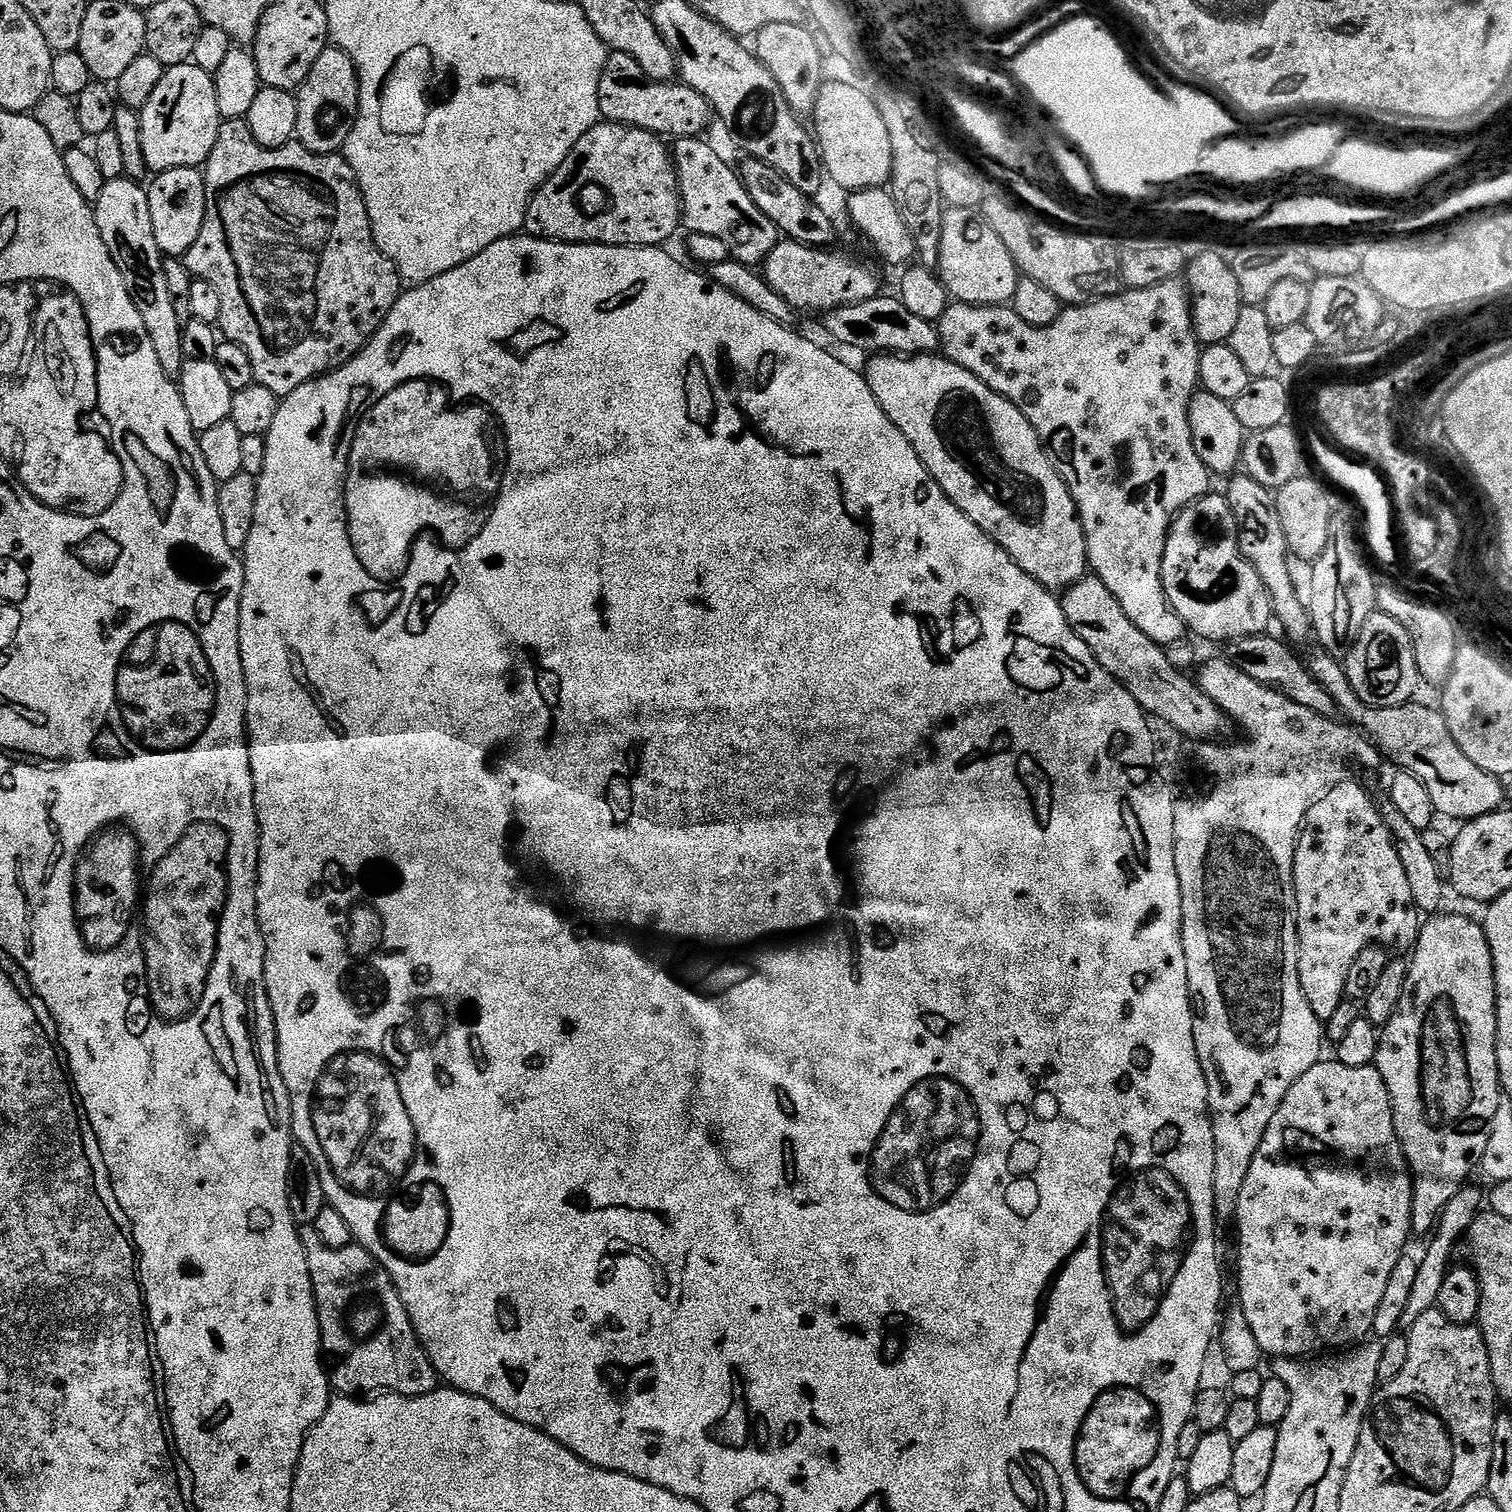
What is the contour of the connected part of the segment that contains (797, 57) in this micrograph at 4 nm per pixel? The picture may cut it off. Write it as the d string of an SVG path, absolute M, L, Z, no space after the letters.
M795 23L768 24L754 36L754 53L764 63L766 70L774 74L774 82L778 82L789 106L797 114L805 114L804 112L811 113L815 109L816 96L823 90L826 77L824 68L820 65L821 41L812 32L813 37L796 27Z

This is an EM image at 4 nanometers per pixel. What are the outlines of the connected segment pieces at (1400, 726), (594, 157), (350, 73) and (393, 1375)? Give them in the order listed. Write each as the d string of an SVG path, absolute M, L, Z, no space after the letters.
M1320 655L1324 656L1308 660L1306 667L1312 677L1327 690L1330 698L1334 698L1339 715L1349 725L1362 730L1363 735L1371 740L1387 759L1389 756L1397 764L1397 769L1413 772L1422 782L1422 786L1426 786L1427 792L1430 793L1430 802L1434 802L1441 817L1449 816L1452 820L1467 822L1491 812L1501 811L1505 807L1501 777L1492 776L1486 770L1474 766L1474 762L1470 762L1470 758L1462 754L1458 742L1454 742L1446 726L1443 711L1435 707L1427 708L1424 704L1416 704L1417 702L1389 708L1370 708L1354 694L1343 663L1335 655Z
M607 122L595 124L595 126L593 126L593 128L591 128L586 134L582 134L582 138L578 138L578 142L574 146L574 150L570 150L570 154L566 158L566 162L562 162L562 166L558 166L558 170L556 171L556 173L554 173L545 184L540 185L540 187L536 189L532 197L532 201L528 203L528 213L526 214L526 218L524 219L524 228L526 229L527 235L539 236L542 240L562 240L566 244L626 244L633 248L647 248L649 246L667 245L667 240L670 239L676 231L681 231L682 209L680 206L680 183L678 182L678 178L676 177L676 165L674 163L674 156L670 151L669 145L667 148L667 146L664 144L667 143L665 143L665 141L661 139L661 137L655 136L653 132L647 132L646 130L642 130L641 128L631 128L630 126L626 126L625 124L609 124Z
M338 47L325 48L322 54L318 54L318 62L314 62L310 74L306 74L300 83L295 98L298 102L295 135L298 143L314 154L330 156L339 153L346 138L350 138L350 130L354 130L360 105L360 83L354 62Z
M311 1226L300 1228L300 1240L306 1250L306 1262L316 1295L320 1342L327 1367L330 1369L331 1387L337 1393L353 1398L361 1394L396 1392L400 1396L421 1396L435 1392L438 1387L436 1371L416 1337L410 1314L406 1306L402 1306L400 1292L394 1286L387 1270L365 1248L355 1243L342 1250L328 1248Z

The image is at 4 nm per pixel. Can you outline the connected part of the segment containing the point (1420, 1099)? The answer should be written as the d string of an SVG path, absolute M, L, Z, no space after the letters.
M1436 914L1431 918L1425 919L1420 926L1420 935L1416 938L1416 943L1410 952L1410 959L1408 960L1408 977L1404 983L1404 989L1402 990L1402 998L1398 1002L1398 1010L1390 1018L1390 1022L1383 1025L1380 1032L1380 1049L1376 1055L1375 1068L1382 1074L1382 1082L1386 1082L1386 1090L1390 1094L1390 1102L1392 1103L1392 1113L1394 1114L1394 1126L1396 1127L1396 1133L1400 1139L1400 1145L1404 1151L1405 1158L1408 1159L1408 1167L1411 1171L1412 1182L1412 1231L1418 1237L1427 1237L1429 1233L1435 1229L1442 1210L1446 1206L1446 1202L1450 1202L1450 1198L1454 1198L1454 1194L1458 1194L1460 1189L1465 1187L1468 1175L1473 1171L1477 1171L1482 1154L1486 1154L1486 1142L1490 1139L1490 1122L1494 1118L1494 1114L1498 1111L1498 1106L1502 1099L1502 1089L1500 1086L1500 1071L1498 1070L1498 1054L1496 1053L1496 979L1494 978L1494 962L1492 961L1492 955L1490 954L1490 946L1486 942L1486 934L1484 933L1483 923L1471 920L1468 916L1444 916L1445 914Z

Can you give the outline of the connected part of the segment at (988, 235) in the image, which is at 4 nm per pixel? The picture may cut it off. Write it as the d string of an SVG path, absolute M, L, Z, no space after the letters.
M949 207L945 211L942 226L938 275L953 301L962 304L976 304L980 308L991 308L1007 305L1011 301L1012 295L1016 293L1018 269L1010 250L1006 250L1006 242L998 238L998 234L987 221L977 215L973 209Z

